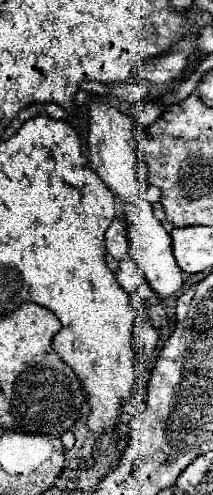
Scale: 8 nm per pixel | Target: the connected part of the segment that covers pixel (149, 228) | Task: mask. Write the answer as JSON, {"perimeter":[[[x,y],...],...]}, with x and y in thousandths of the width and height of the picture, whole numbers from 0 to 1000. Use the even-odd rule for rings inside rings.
{"perimeter":[[[427,208],[418,232],[418,333],[559,402],[549,438],[596,459],[615,519],[653,531],[700,576],[746,592],[746,600],[793,600],[859,580],[859,547],[840,535],[822,535],[822,519],[803,511],[803,475],[765,463],[756,446],[718,434],[709,410],[671,398],[671,386],[700,378],[690,333],[643,309],[624,248],[596,232],[493,208]]]}

